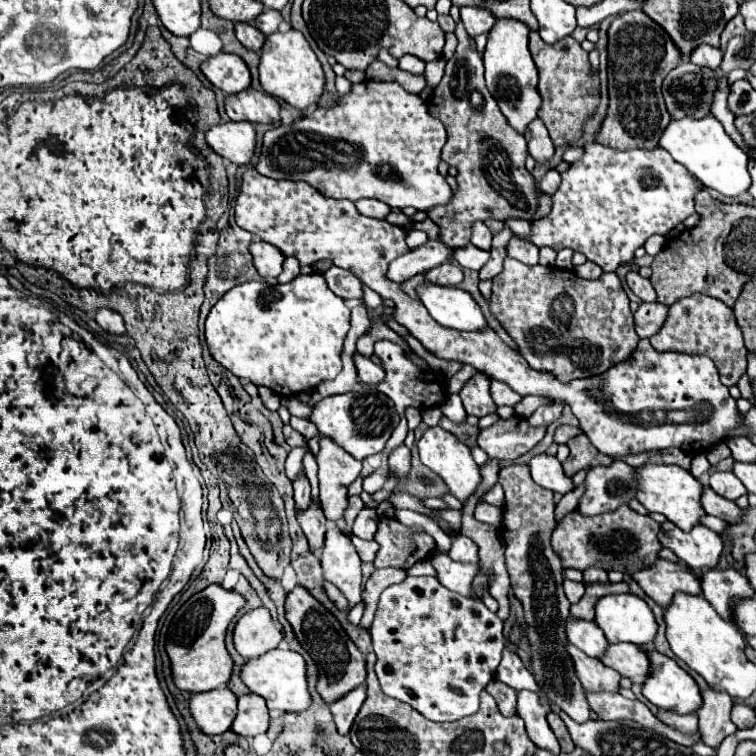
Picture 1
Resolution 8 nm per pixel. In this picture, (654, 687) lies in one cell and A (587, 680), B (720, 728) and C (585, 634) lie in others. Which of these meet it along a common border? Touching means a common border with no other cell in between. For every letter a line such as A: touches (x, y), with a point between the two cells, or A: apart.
A: apart
B: touches (700, 703)
C: apart

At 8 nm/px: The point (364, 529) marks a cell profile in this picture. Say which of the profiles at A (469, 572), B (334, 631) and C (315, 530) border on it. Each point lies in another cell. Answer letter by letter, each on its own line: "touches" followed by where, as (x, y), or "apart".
A: apart
B: apart
C: apart

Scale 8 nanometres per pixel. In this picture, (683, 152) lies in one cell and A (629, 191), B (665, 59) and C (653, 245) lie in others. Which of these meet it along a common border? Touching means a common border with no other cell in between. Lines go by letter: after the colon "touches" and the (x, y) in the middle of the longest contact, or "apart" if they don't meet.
A: touches (682, 164)
B: touches (663, 132)
C: apart

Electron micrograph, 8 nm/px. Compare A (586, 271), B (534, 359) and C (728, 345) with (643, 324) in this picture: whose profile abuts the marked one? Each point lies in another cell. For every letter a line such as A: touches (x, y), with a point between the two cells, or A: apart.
A: apart
B: touches (634, 327)
C: touches (662, 325)

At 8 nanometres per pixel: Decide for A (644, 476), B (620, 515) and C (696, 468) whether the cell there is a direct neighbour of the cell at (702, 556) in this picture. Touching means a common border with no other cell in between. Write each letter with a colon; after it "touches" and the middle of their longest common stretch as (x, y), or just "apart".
A: touches (679, 527)
B: touches (657, 536)
C: apart

